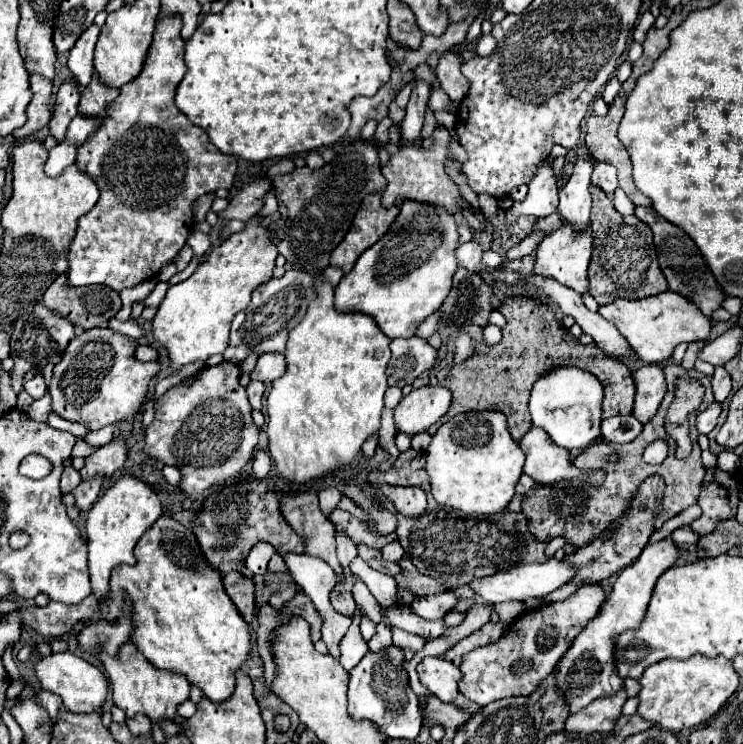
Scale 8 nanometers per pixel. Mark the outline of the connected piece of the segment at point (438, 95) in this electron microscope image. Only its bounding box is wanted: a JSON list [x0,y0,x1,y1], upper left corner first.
[430,89,450,111]

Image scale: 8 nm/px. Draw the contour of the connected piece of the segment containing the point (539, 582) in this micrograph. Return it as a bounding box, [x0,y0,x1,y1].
[470,557,576,603]

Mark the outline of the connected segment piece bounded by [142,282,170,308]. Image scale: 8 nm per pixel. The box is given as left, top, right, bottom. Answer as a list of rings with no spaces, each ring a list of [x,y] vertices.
[[[158,282],[153,292],[148,296],[148,298],[142,301],[145,307],[153,306],[158,308],[162,300],[164,299],[167,290],[169,288],[168,282]]]

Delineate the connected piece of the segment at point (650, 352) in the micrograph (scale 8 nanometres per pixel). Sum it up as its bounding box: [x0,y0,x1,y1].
[598,291,712,363]

